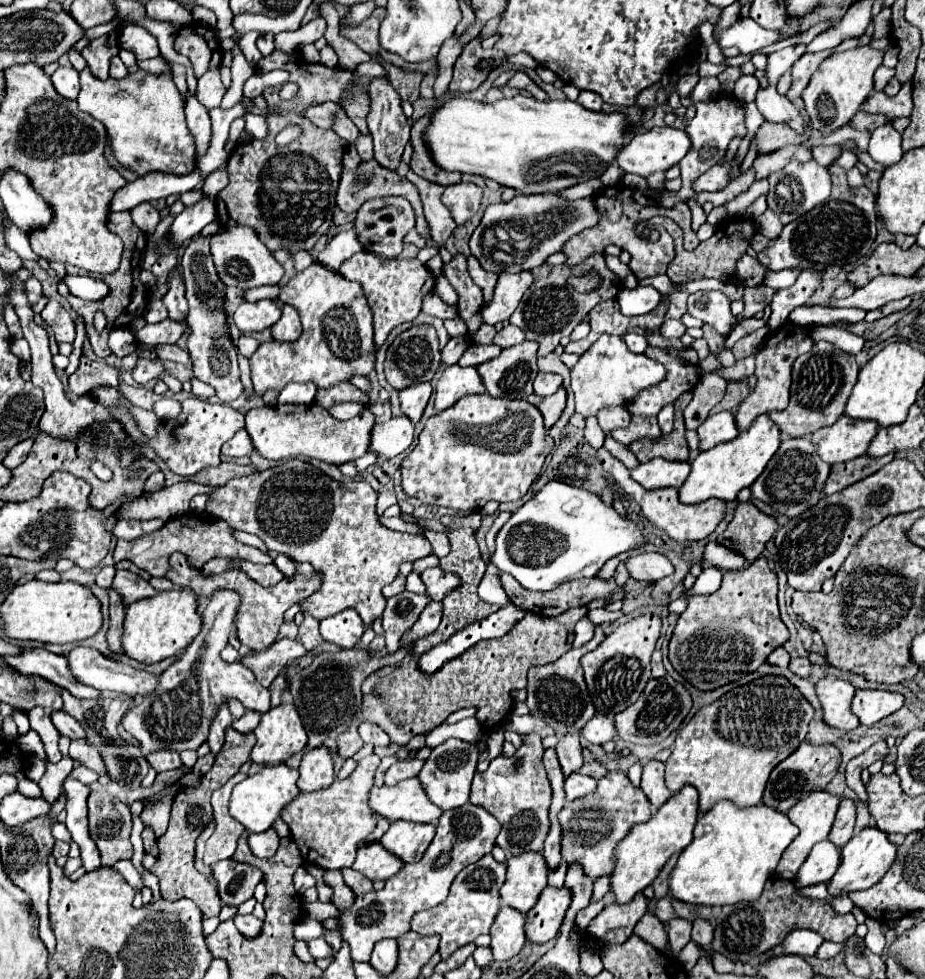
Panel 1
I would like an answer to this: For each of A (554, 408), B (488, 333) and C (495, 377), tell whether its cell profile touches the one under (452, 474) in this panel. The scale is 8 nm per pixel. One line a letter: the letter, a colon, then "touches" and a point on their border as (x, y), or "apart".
A: touches (540, 413)
B: apart
C: touches (504, 399)

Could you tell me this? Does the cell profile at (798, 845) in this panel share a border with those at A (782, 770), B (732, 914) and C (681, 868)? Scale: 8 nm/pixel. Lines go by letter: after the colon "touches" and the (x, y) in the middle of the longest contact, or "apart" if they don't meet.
A: touches (803, 798)
B: touches (783, 878)
C: touches (790, 843)

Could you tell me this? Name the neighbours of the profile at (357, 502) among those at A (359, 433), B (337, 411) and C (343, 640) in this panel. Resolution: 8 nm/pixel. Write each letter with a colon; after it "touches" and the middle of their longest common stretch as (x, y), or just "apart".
A: touches (292, 459)
B: apart
C: touches (343, 610)

